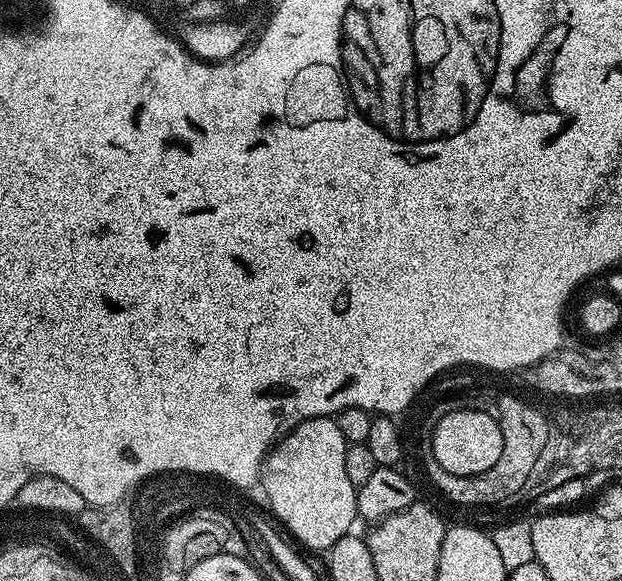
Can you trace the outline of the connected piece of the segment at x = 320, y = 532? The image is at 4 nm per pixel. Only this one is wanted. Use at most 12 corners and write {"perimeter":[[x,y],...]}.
{"perimeter":[[334,418],[298,423],[266,464],[270,514],[308,552],[357,523]]}

